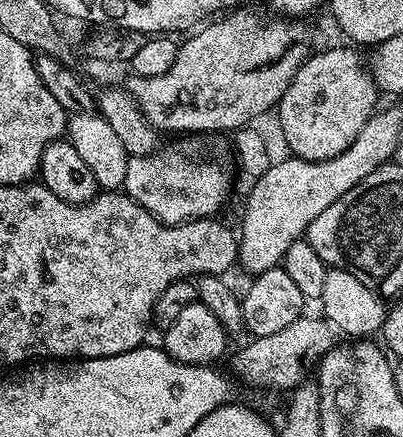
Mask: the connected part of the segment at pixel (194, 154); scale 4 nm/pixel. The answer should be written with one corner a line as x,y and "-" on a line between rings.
191,133
180,147
168,151
156,149
147,155
133,155
129,158
129,169
125,169
122,190
133,202
141,205
154,219
163,223
190,223
193,219
214,216
223,207
223,202
231,195
231,165
233,148
227,144
228,136
223,133

